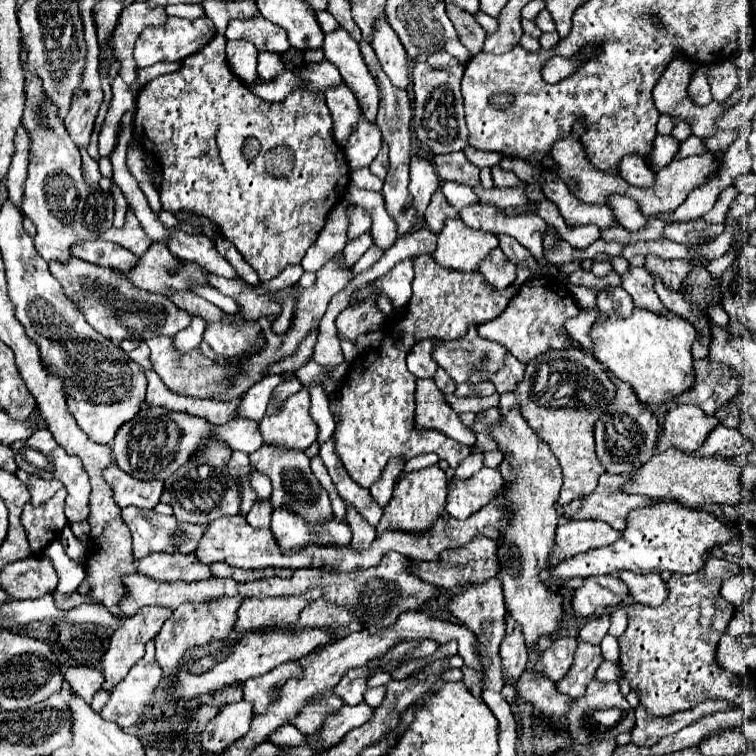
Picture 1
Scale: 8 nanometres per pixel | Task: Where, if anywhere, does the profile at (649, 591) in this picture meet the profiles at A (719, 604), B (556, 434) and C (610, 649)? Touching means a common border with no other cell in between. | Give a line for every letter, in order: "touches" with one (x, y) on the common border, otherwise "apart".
A: touches (655, 606)
B: apart
C: apart

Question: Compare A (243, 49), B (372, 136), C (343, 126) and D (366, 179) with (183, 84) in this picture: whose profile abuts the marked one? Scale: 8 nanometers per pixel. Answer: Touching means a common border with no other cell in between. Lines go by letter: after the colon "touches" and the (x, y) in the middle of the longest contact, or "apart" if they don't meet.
A: touches (232, 69)
B: touches (345, 158)
C: touches (332, 123)
D: touches (349, 176)

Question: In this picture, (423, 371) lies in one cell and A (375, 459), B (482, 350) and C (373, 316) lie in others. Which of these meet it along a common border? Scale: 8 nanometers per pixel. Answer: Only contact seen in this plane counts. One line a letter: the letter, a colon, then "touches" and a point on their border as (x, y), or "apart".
A: touches (410, 350)
B: touches (432, 355)
C: apart

